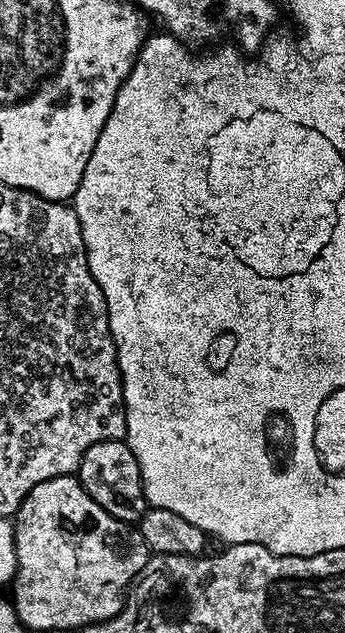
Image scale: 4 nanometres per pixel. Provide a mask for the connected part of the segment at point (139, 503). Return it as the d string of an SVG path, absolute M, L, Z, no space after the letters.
M123 440L97 442L89 446L81 458L77 479L110 516L130 525L143 519L143 513L148 507L147 497L143 495L143 479L133 450Z

